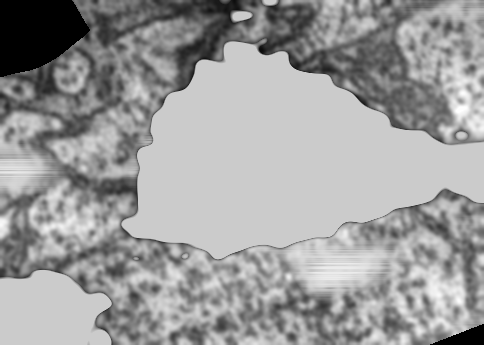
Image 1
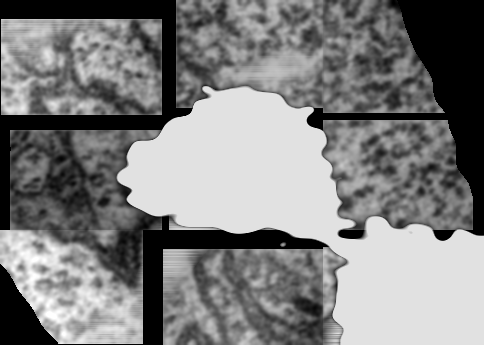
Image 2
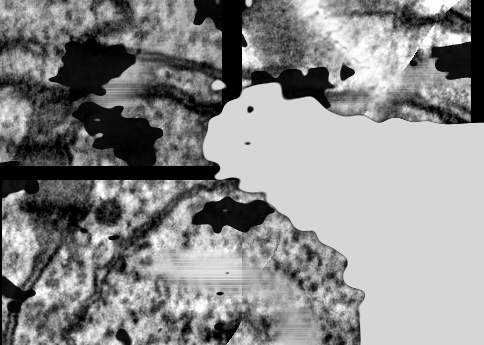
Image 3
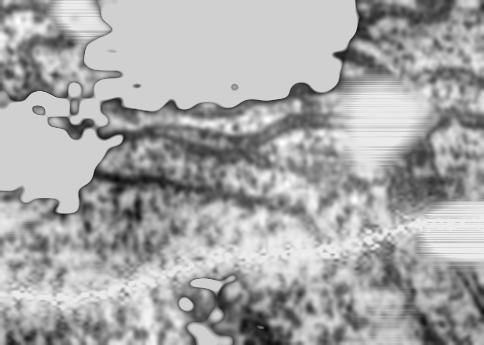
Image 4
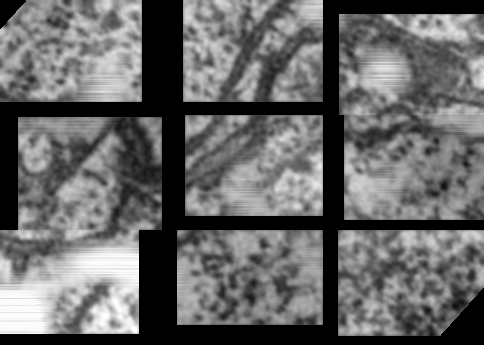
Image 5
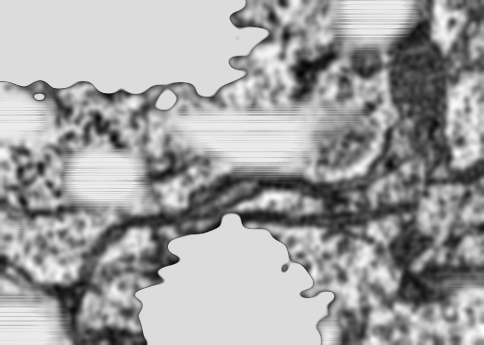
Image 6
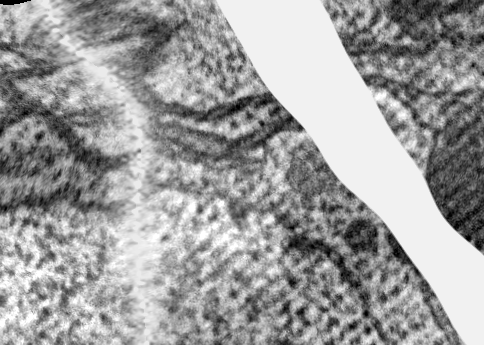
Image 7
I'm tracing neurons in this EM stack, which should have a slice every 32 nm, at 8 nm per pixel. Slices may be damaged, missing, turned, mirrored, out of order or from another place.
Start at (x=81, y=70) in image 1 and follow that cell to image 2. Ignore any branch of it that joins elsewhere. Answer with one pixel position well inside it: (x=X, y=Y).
(x=29, y=173)

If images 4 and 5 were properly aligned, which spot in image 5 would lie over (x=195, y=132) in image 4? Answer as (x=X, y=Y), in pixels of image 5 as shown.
(x=212, y=156)

